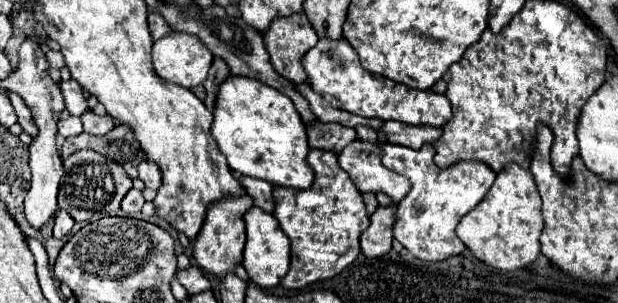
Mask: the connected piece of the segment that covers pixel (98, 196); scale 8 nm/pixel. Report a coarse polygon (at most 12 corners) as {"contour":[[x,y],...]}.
{"contour":[[91,149],[63,161],[59,209],[93,223],[131,189],[121,165]]}

